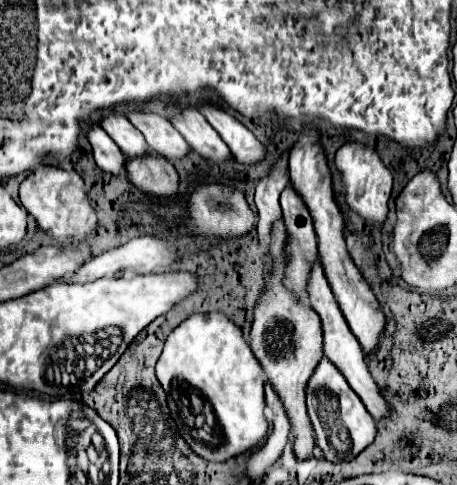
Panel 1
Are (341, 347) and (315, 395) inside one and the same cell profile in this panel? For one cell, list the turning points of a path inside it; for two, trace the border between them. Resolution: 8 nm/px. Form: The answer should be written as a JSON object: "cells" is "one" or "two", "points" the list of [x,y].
{"cells":"two","points":[[323,355],[328,357],[329,361],[332,361],[332,364],[344,374],[345,381],[348,381],[350,388],[360,397],[366,410],[377,419]]}

